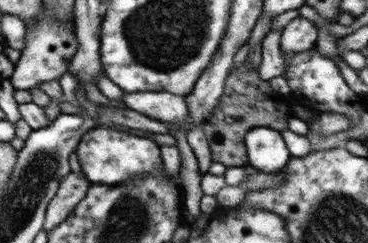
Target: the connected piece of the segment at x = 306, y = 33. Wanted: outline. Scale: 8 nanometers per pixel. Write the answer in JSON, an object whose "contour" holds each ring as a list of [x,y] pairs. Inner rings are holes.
{"contour":[[[298,16],[282,29],[279,47],[284,52],[304,52],[315,48],[317,38],[316,25]]]}

